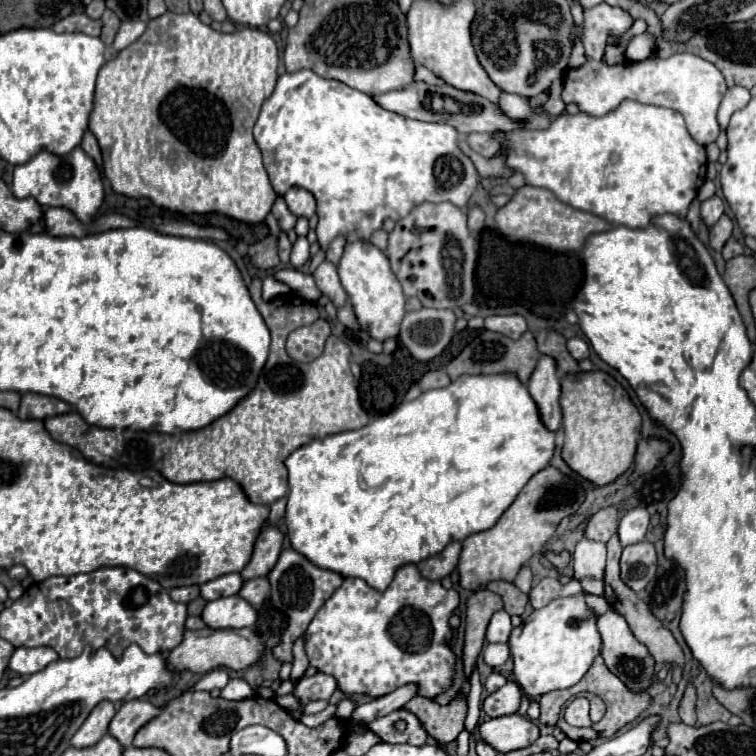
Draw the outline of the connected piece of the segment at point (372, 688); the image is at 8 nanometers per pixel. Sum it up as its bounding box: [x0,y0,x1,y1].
[305,564,459,698]

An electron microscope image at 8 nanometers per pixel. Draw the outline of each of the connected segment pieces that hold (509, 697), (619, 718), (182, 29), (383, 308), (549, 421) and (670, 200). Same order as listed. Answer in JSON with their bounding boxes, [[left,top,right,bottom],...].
[[483,682,521,718],[539,654,643,736],[89,12,279,224],[337,240,405,342],[529,356,561,432],[505,100,705,228]]

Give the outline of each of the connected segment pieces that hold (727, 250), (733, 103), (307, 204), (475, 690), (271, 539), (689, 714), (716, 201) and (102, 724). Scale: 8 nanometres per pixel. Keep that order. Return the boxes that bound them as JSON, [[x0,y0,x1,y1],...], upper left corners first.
[[723,238,743,260],[717,86,751,130],[283,188,315,218],[465,668,483,726],[239,526,283,580],[679,684,695,726],[701,196,723,228],[71,700,115,748]]

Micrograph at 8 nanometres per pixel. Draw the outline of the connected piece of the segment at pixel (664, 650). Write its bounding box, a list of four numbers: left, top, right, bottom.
[605,534,683,666]

